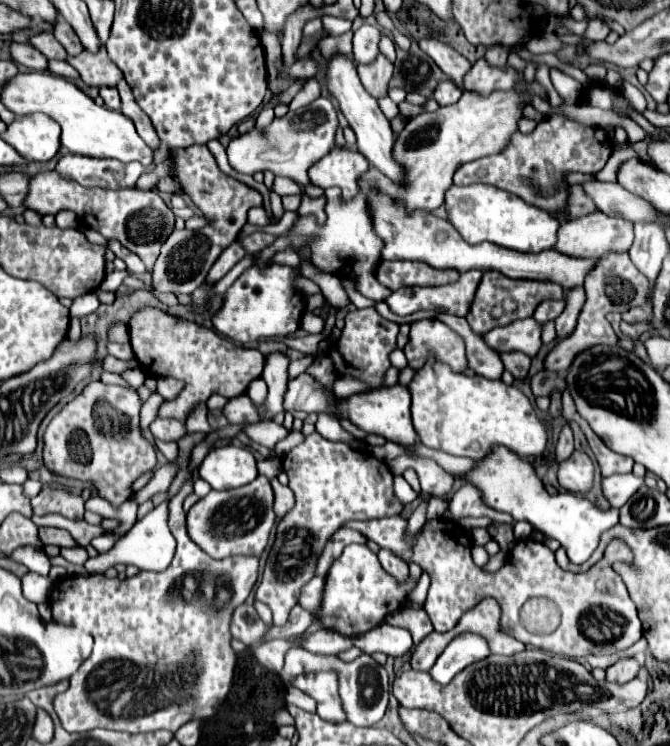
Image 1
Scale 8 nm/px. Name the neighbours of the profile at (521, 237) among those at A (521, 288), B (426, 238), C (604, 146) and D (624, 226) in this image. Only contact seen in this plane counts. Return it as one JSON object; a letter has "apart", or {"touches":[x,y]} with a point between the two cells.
{"A":"apart","B":{"touches":[492,242]},"C":{"touches":[512,194]},"D":{"touches":[556,234]}}

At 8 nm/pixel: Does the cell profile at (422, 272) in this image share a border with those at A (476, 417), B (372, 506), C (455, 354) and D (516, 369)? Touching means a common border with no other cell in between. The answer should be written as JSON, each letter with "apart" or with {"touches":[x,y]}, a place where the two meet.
{"A":"apart","B":"apart","C":"apart","D":"apart"}

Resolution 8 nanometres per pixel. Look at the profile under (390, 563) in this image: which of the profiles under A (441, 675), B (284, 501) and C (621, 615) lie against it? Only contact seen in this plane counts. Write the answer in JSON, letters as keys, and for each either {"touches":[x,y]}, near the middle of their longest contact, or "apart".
{"A":"apart","B":"apart","C":{"touches":[395,554]}}

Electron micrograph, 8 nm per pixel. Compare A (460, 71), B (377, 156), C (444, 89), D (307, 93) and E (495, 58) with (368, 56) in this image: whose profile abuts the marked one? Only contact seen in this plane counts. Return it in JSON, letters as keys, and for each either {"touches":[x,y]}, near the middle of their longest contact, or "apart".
{"A":"apart","B":{"touches":[353,59]},"C":"apart","D":"apart","E":"apart"}

